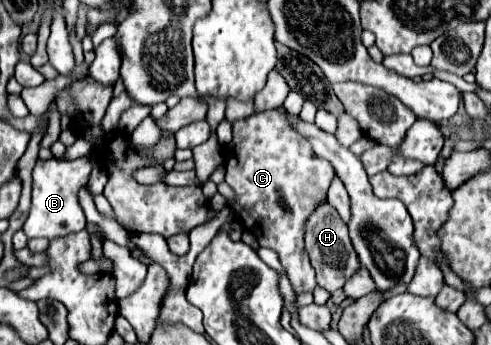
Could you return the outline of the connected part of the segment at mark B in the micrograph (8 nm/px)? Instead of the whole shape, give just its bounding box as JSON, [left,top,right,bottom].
[22,158,92,240]

